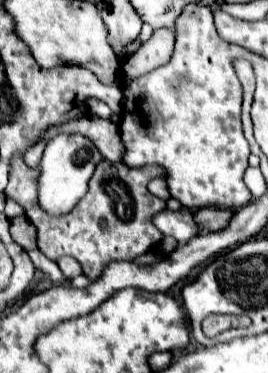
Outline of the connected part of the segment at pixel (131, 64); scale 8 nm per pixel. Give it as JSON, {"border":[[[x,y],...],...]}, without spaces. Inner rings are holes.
{"border":[[[158,28],[124,64],[124,80],[134,80],[162,64],[166,64],[172,56],[172,48],[176,42],[174,28]]]}

